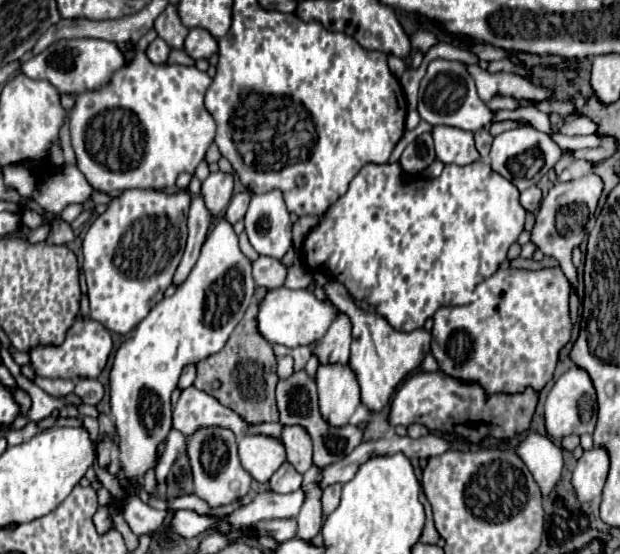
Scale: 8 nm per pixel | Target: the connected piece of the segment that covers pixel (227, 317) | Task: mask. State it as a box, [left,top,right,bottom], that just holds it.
[109,217,255,485]

